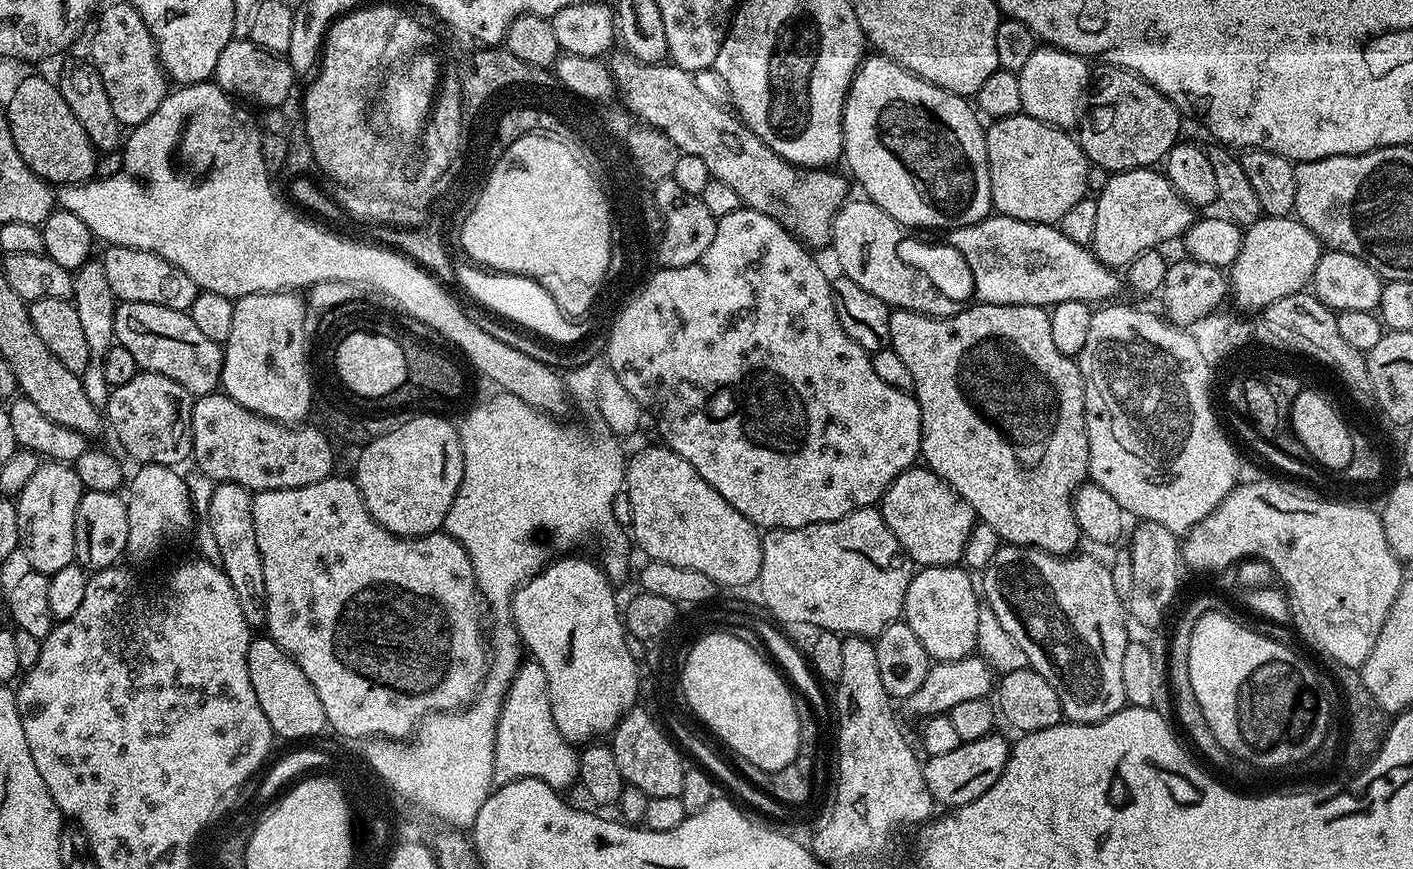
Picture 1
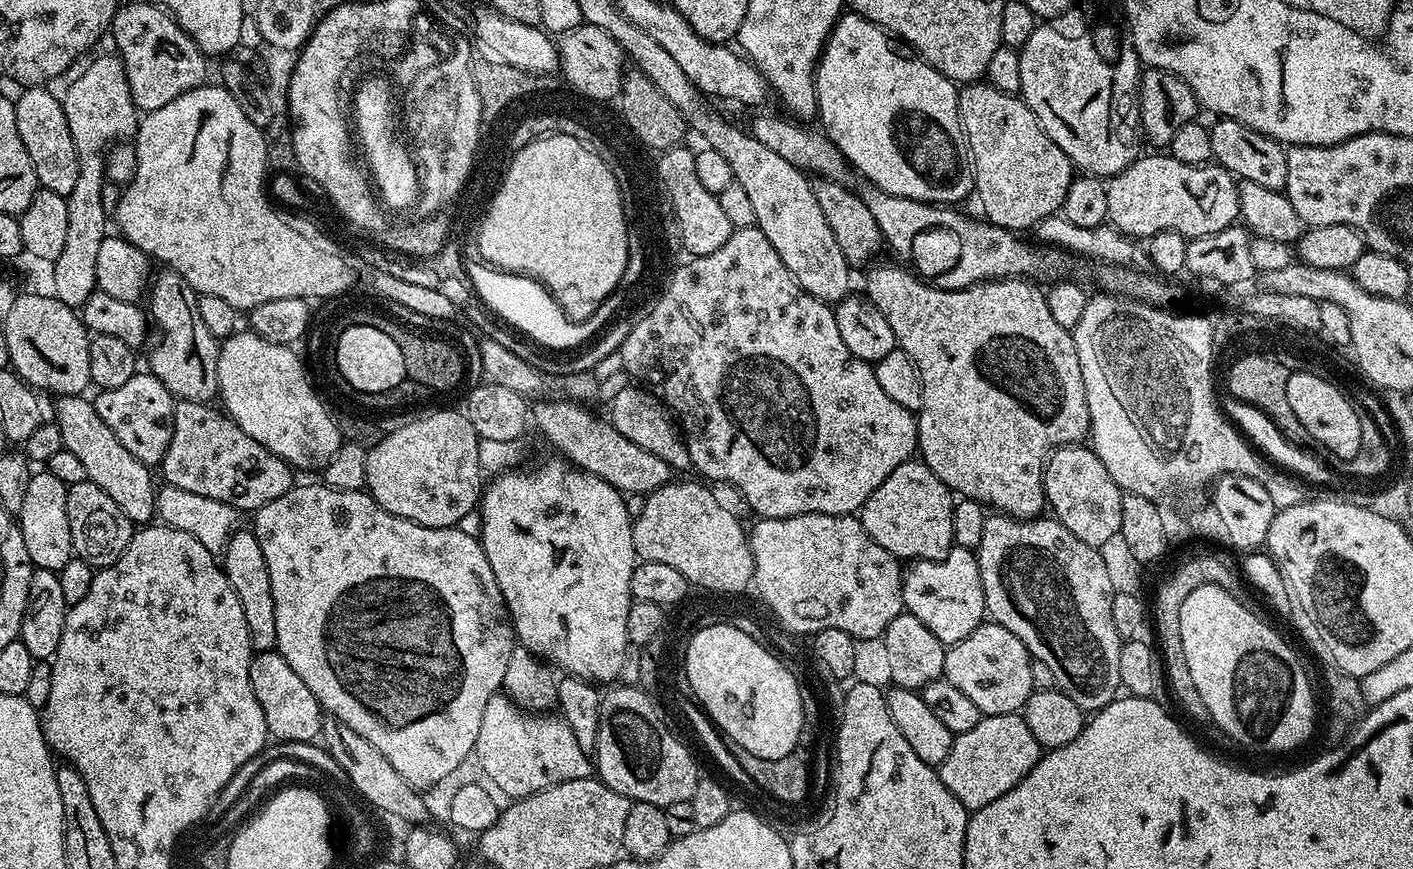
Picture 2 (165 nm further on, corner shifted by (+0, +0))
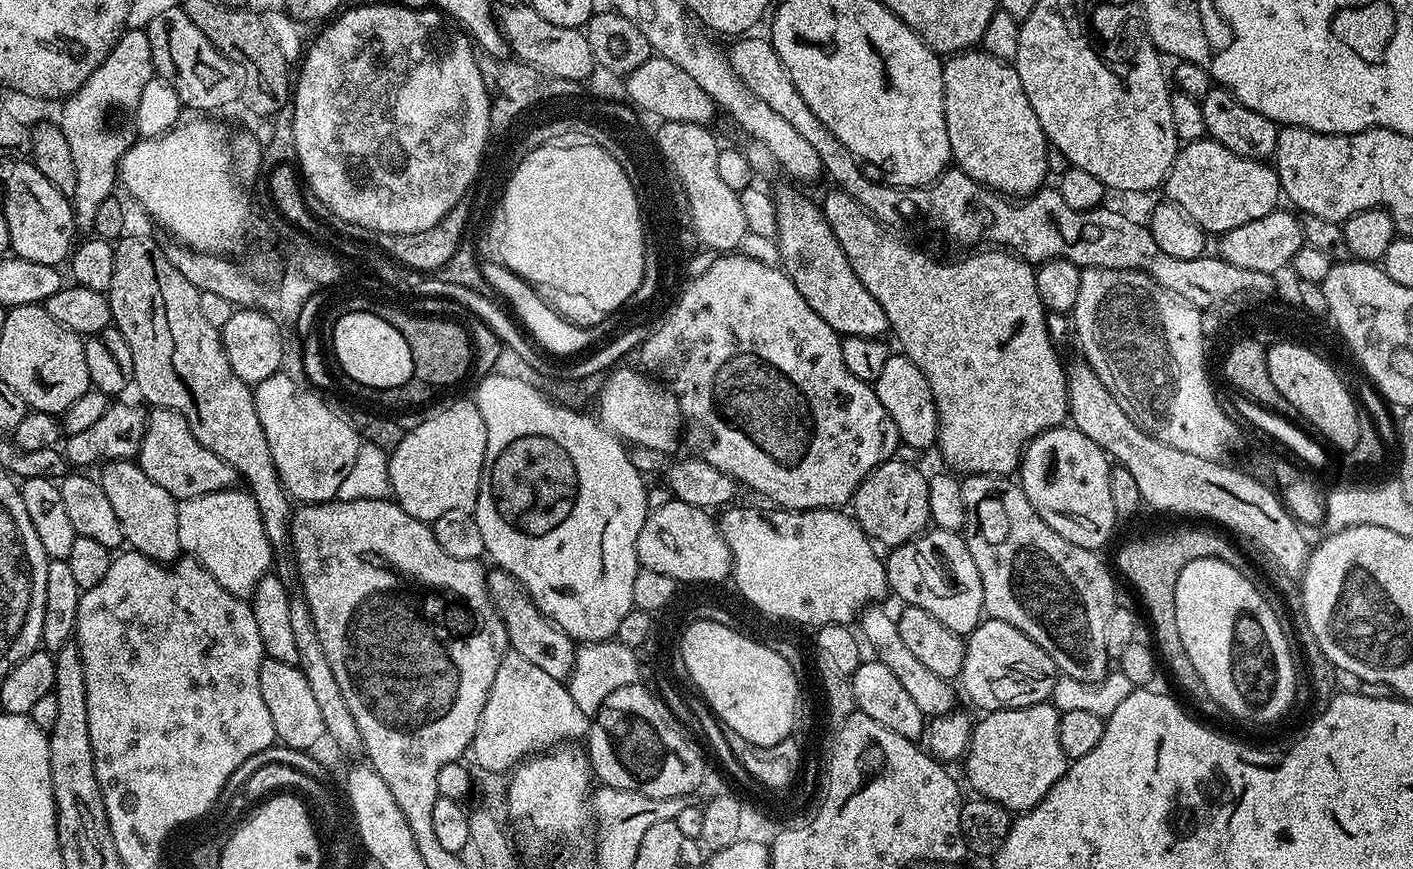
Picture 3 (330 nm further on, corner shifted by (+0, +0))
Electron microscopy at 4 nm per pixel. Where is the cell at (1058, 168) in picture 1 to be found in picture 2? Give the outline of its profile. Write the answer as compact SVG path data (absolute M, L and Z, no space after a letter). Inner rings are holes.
M987 82L965 84L959 93L960 119L964 121L964 135L976 173L974 196L980 199L983 219L1020 234L1025 231L1023 228L1035 229L1040 221L1057 215L1063 209L1066 190L1070 190L1074 179L1071 158L1048 137L1038 118L1019 95L998 90Z

